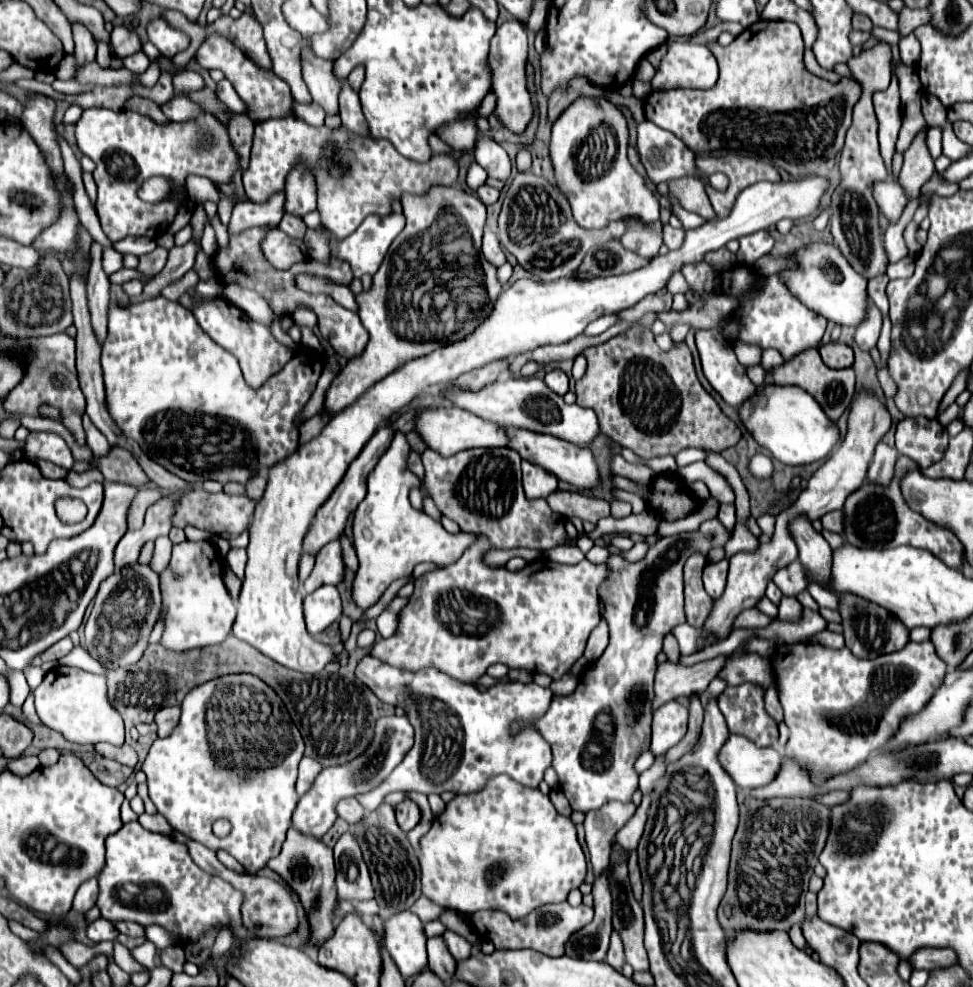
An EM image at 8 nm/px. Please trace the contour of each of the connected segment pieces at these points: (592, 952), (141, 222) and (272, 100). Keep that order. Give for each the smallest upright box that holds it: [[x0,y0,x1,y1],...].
[[565,873,613,961],[75,109,241,241],[197,33,293,121]]

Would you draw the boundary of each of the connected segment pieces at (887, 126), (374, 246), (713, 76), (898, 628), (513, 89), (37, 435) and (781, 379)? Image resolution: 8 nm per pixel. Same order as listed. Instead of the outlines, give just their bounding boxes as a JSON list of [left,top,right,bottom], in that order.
[[873,79,901,173],[329,213,405,279],[653,41,717,89],[835,593,909,659],[491,19,531,133],[23,431,73,471],[771,349,855,421]]

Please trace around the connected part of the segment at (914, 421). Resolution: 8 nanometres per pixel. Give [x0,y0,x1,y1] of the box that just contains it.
[895,417,949,467]

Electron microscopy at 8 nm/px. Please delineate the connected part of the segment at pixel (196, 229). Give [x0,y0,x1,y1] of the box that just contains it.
[191,205,205,239]

